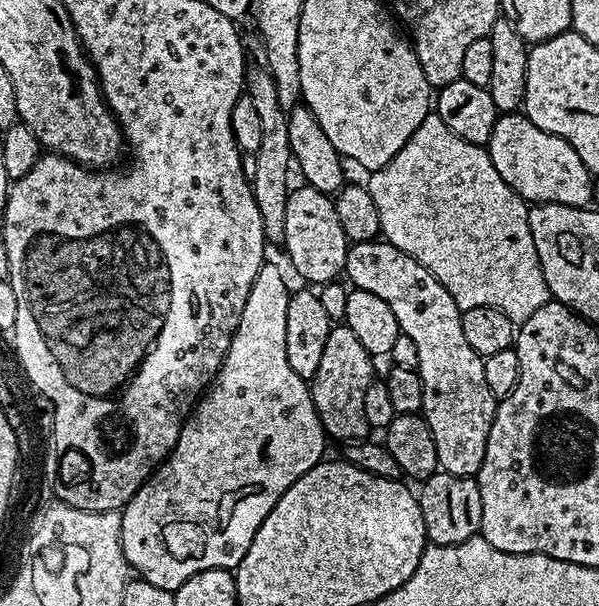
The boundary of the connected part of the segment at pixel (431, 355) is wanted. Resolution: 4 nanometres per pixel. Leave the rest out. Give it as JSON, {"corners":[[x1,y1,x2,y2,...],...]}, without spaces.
{"corners":[[383,238,358,242,349,247,344,263,343,275,348,276,347,283,352,288,370,290,370,294,378,294,390,310,394,310,394,318,398,318,398,326,406,338,411,338,418,350,418,366,416,371,422,378,422,415,430,426,430,434,434,434,434,446,438,450,438,465,443,471,459,476,475,476,482,466,482,458,486,454,486,438,490,438,490,426,494,422,494,414,498,398,486,383,484,357,479,356,470,342,466,342,466,333,462,330,461,308,454,298,410,254,398,250,398,246,389,244]]}

